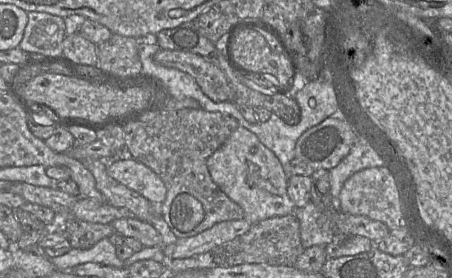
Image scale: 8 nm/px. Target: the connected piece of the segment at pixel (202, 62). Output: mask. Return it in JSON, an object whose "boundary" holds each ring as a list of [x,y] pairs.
{"boundary":[[[161,49],[154,60],[162,66],[189,74],[212,101],[234,101],[234,90],[224,72],[200,55]]]}

